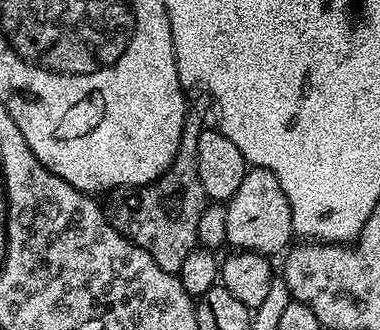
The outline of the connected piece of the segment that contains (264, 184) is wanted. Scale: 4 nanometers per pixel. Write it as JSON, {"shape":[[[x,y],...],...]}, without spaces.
{"shape":[[[247,168],[240,188],[230,201],[225,202],[225,207],[228,211],[226,245],[231,250],[263,255],[281,254],[291,244],[290,237],[295,236],[288,195],[284,195],[284,187],[280,187],[280,179],[276,179],[272,171]]]}

